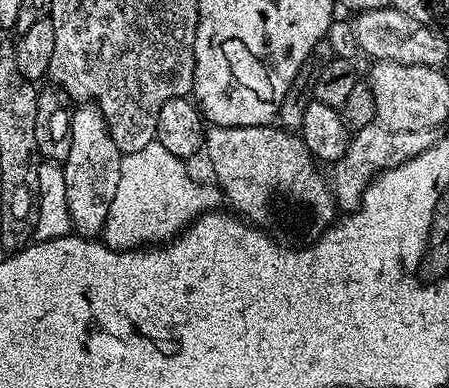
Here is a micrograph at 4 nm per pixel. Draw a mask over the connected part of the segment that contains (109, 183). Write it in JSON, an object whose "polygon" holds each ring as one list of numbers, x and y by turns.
{"polygon":[[92,103,81,104,77,109,80,110,71,114,70,155,66,155,62,162,66,203,69,205,71,228,79,236,92,239,103,234,106,215,110,215,110,203,114,203,114,191,118,191,122,154,106,127,102,111]]}

